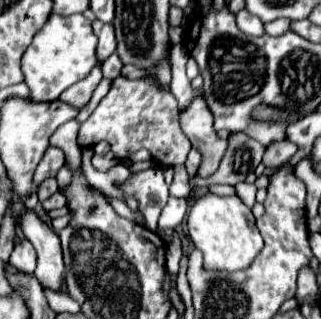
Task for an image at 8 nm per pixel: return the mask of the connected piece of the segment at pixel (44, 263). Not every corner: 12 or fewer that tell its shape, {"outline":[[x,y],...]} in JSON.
{"outline":[[25,210],[19,226],[37,250],[35,276],[61,292],[63,256],[59,236]]}

